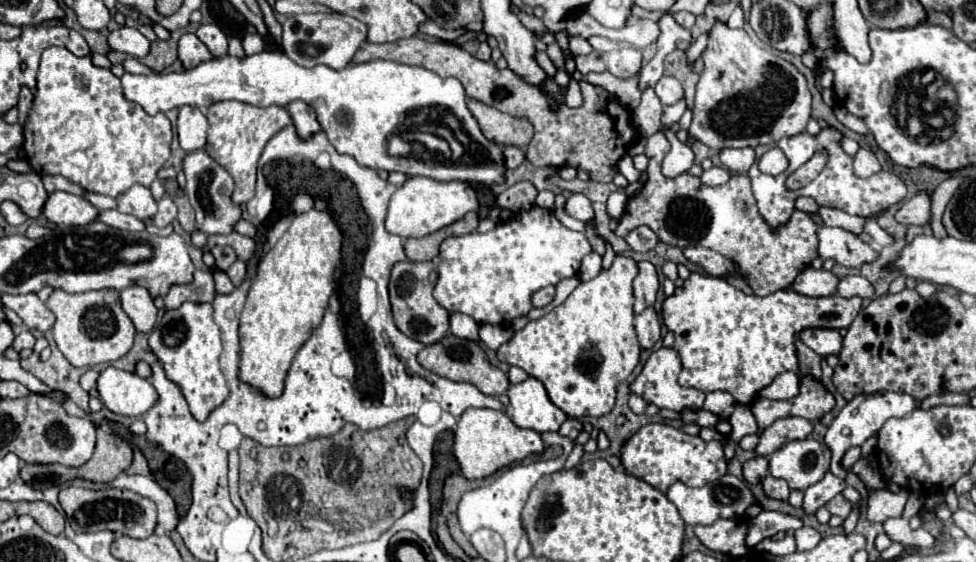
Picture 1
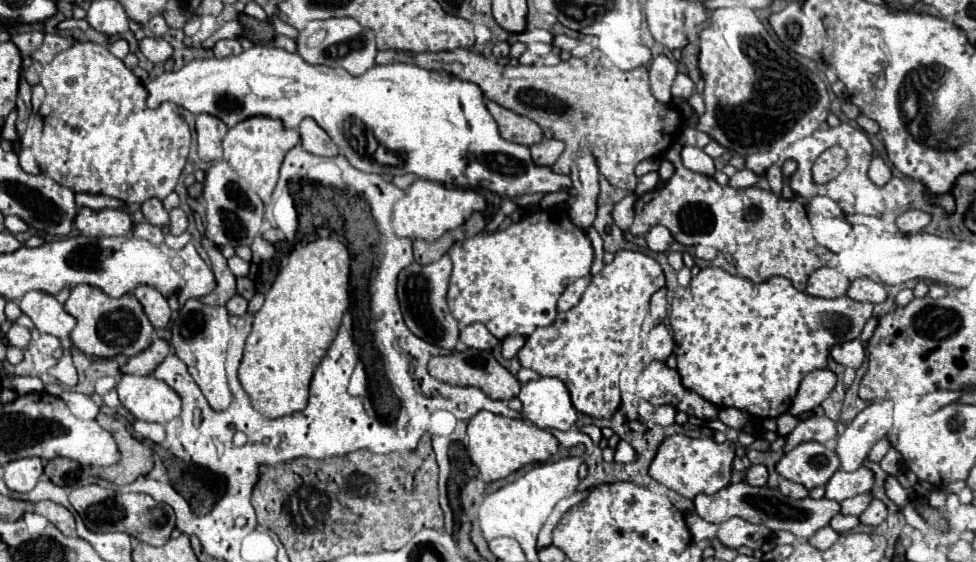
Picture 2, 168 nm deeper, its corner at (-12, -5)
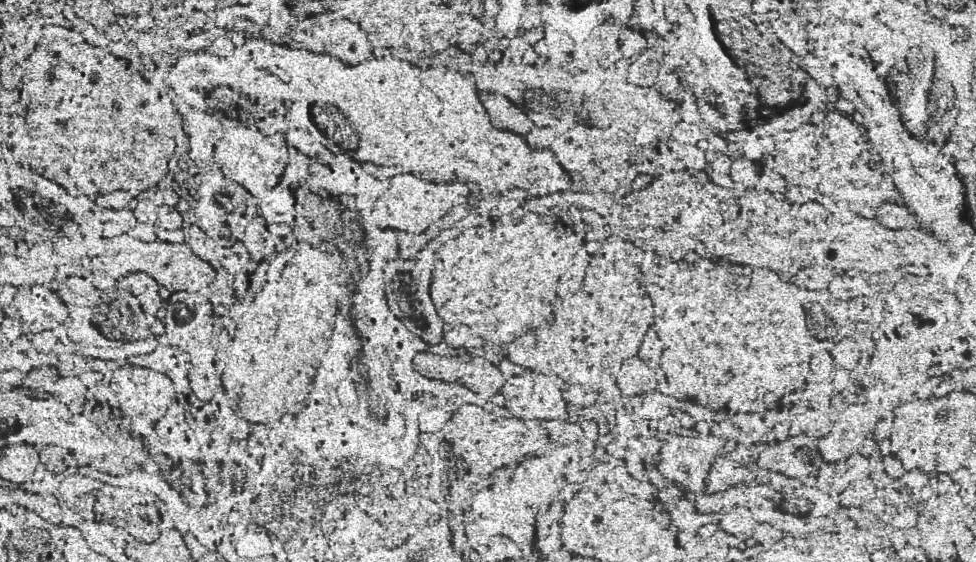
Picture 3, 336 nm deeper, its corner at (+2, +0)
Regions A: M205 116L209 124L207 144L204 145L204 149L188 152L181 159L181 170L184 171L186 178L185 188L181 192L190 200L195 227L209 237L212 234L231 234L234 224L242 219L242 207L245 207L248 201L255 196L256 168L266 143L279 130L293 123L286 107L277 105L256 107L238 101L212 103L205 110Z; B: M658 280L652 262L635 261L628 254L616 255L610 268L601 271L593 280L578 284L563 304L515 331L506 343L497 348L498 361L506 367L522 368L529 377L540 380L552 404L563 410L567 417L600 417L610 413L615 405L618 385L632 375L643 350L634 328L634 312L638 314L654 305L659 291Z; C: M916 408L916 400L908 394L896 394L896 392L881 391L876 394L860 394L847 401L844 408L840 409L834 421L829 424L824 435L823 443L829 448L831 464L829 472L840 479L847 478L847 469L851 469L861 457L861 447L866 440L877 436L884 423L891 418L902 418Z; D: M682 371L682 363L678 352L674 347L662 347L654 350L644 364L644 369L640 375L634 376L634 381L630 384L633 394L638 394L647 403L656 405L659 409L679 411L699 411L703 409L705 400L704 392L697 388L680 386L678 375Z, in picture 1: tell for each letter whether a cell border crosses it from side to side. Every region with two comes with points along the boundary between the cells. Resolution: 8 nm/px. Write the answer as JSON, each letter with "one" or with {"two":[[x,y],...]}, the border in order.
{"A":{"two":[[203,151],[231,177],[233,188],[230,199],[241,207]]},"B":{"two":[[637,261],[637,272],[632,280],[634,298],[632,308],[634,311]]},"C":{"two":[[860,447],[851,447],[839,461],[846,469]]},"D":"one"}

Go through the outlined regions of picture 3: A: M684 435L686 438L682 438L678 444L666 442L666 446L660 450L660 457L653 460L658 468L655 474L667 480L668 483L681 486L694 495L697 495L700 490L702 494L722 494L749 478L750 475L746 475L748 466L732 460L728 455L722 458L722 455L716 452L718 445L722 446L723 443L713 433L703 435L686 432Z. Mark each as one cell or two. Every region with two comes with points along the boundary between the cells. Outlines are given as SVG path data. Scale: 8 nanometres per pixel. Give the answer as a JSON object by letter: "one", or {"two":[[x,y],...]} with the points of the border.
{"A":{"two":[[719,455],[714,459],[707,471],[702,489]]}}

